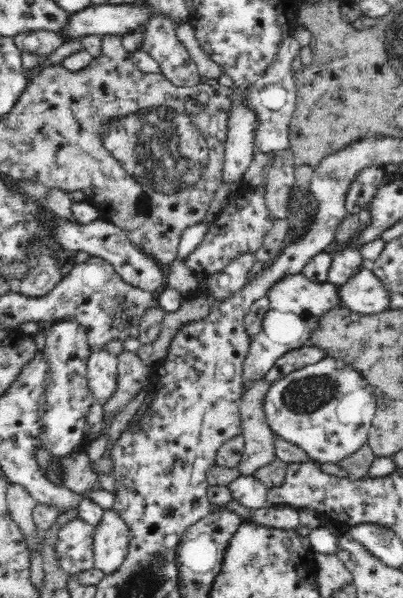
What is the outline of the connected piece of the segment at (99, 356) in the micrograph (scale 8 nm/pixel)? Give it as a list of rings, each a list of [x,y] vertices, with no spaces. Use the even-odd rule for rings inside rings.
[[[93,348],[87,361],[87,380],[96,403],[103,405],[117,392],[117,355]]]

